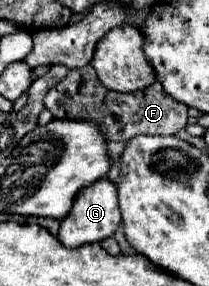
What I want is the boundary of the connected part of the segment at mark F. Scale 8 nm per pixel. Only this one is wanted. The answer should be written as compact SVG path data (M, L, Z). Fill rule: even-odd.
M90 64L84 68L70 70L64 80L60 80L44 98L44 106L58 120L78 120L86 118L86 122L98 122L102 126L102 134L106 140L128 142L138 134L162 134L174 136L188 122L188 108L176 100L172 100L160 82L154 82L146 90L138 90L132 94L120 94L104 88L96 78L96 72Z

